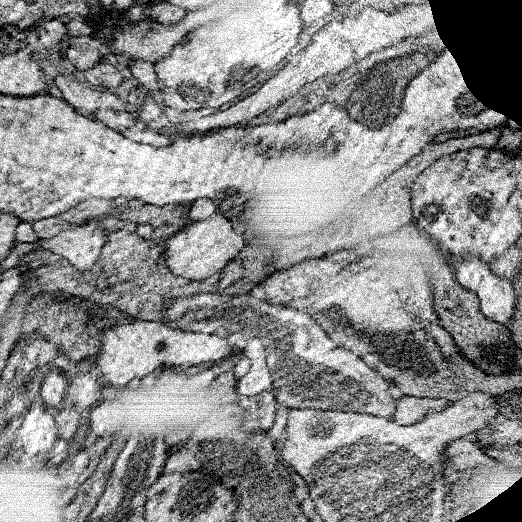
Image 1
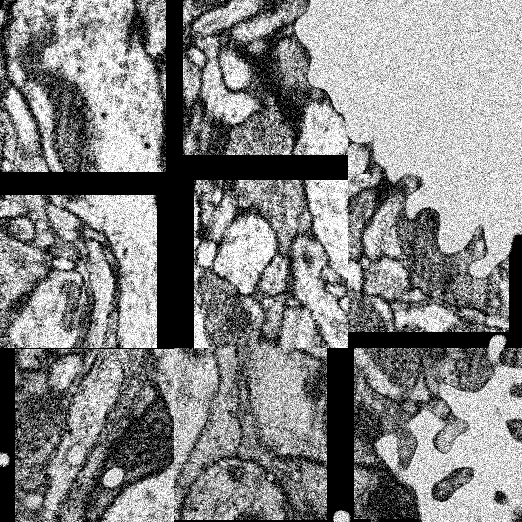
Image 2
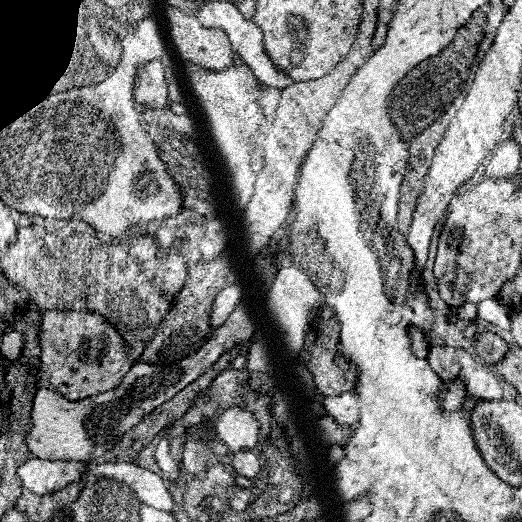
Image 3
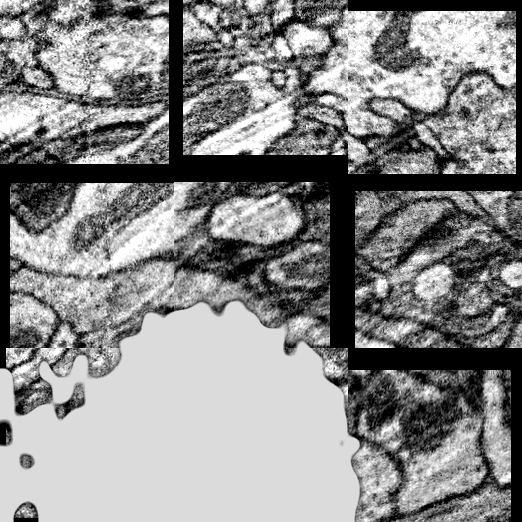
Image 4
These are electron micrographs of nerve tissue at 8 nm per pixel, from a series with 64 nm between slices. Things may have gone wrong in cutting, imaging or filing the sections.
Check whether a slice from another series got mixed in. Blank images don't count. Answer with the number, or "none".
none

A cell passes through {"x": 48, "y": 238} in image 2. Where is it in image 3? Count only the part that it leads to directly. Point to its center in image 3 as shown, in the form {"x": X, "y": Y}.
{"x": 492, "y": 347}

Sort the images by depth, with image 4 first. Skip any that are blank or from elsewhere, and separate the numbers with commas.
4, 3, 1, 2

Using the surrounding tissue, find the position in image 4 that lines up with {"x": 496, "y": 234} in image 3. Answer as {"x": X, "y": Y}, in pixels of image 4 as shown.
{"x": 112, "y": 56}

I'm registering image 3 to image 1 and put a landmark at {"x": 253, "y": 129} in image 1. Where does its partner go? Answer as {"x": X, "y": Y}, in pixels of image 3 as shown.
{"x": 395, "y": 237}

